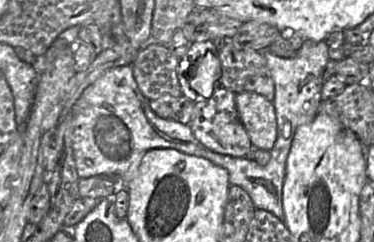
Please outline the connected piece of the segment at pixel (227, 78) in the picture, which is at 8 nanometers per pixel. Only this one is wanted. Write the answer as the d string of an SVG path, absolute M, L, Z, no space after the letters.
M227 40L218 50L220 85L237 93L255 92L273 101L275 85L263 52Z

